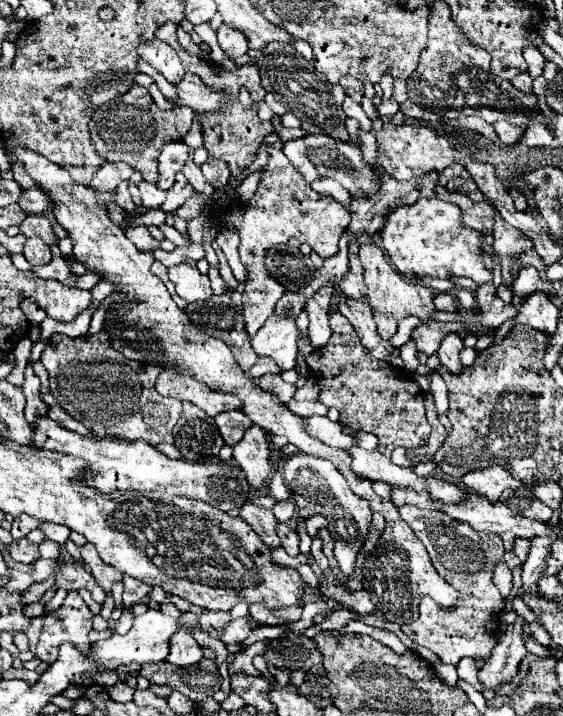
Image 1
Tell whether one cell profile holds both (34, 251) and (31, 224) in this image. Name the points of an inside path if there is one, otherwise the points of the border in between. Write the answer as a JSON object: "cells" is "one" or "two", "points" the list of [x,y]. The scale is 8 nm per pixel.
{"cells":"two","points":[[27,238],[38,236],[41,237],[48,245],[50,245]]}

